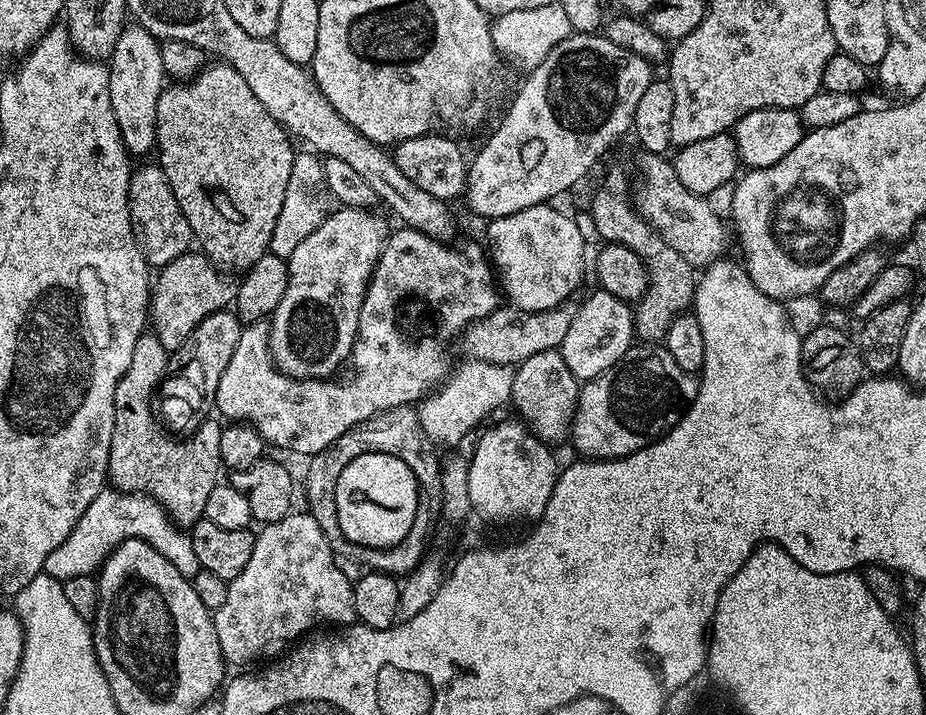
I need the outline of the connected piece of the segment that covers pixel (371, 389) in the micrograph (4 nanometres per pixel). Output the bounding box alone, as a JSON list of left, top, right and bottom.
[214,226,498,455]

